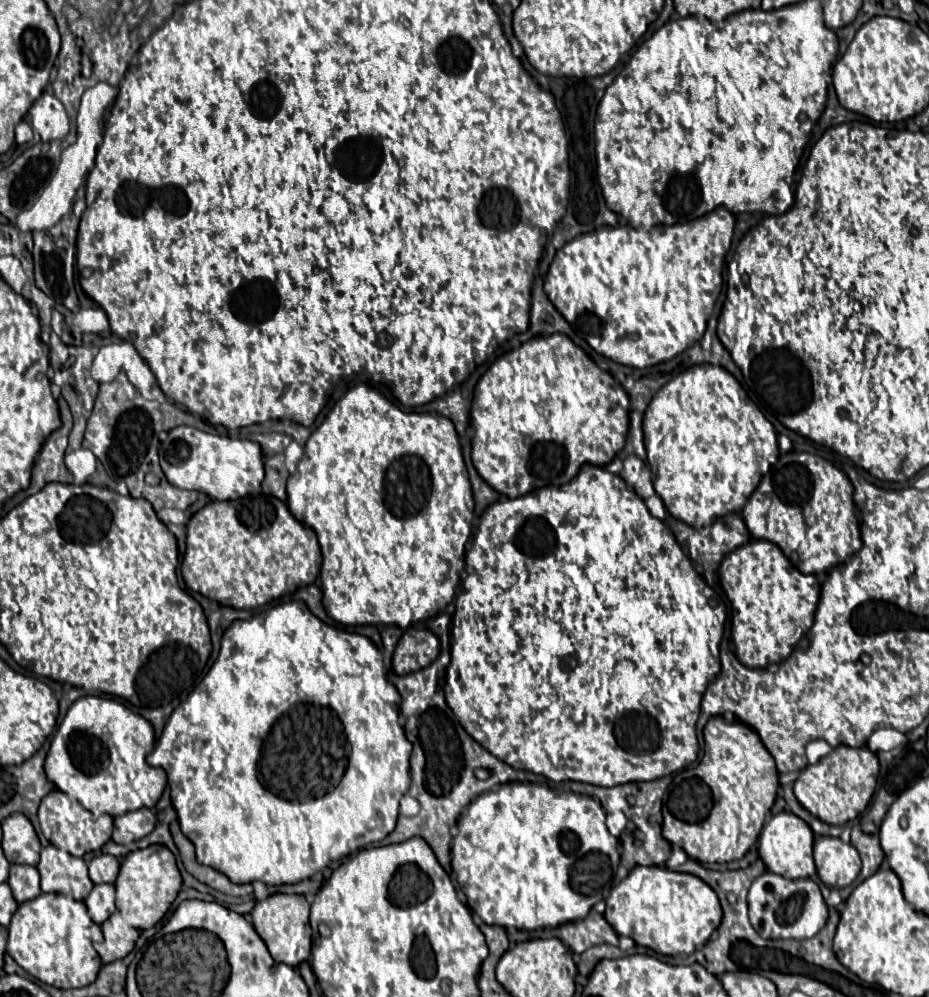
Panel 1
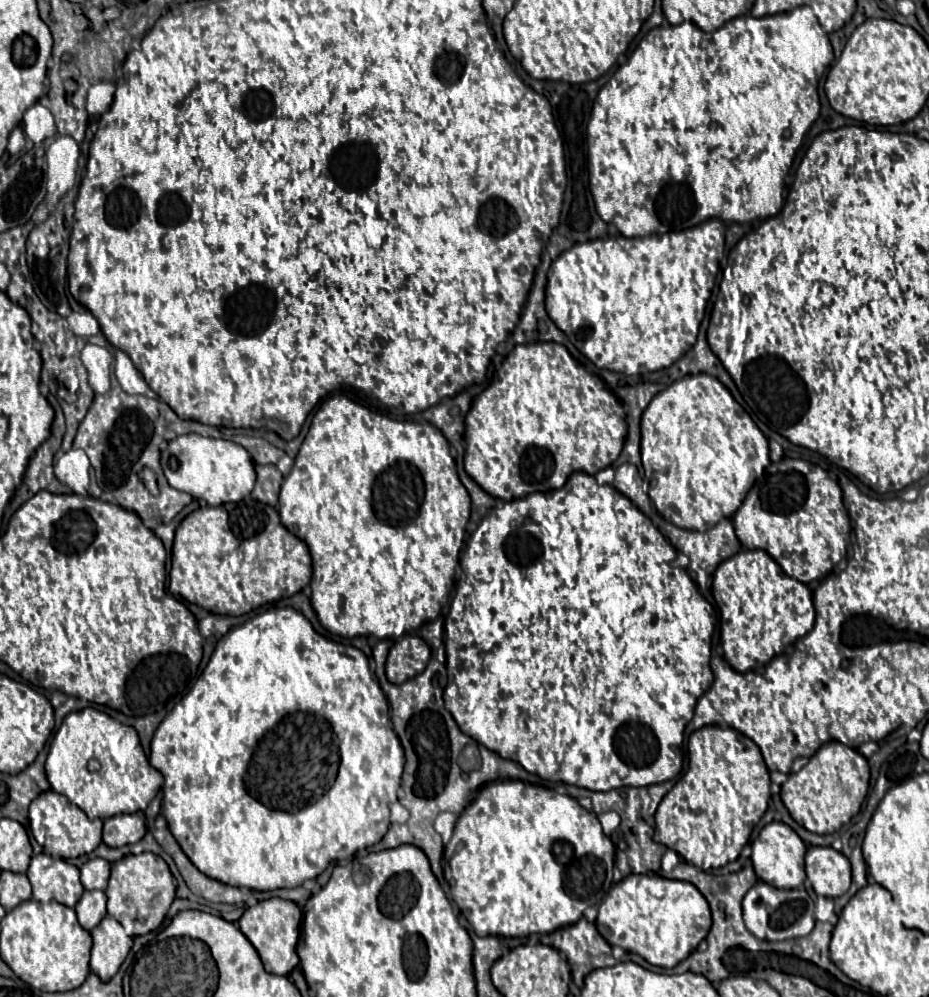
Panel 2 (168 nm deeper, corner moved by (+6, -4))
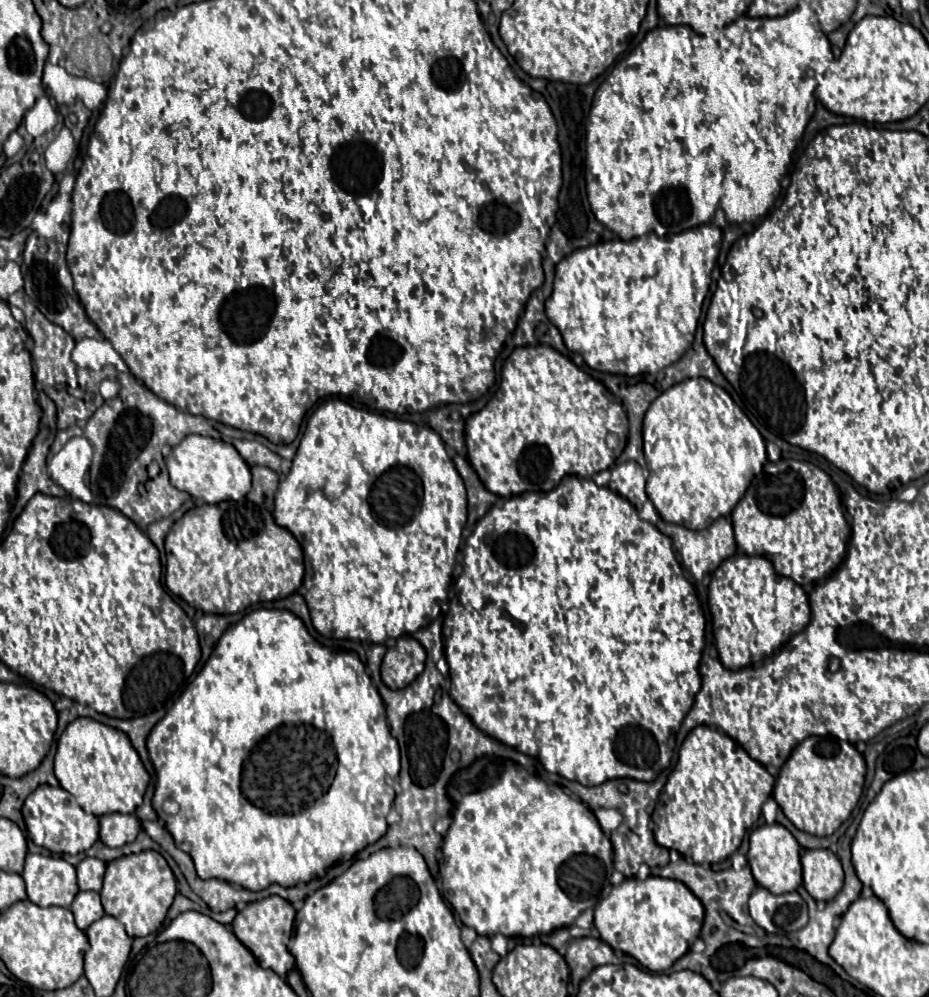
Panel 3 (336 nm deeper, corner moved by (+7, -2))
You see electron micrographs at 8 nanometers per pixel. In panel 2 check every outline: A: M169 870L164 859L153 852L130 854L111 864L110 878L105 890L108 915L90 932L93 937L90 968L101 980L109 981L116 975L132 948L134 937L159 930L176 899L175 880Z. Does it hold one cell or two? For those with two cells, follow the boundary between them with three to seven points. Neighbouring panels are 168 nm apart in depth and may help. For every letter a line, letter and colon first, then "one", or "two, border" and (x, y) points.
A: two, border (108, 915), (112, 916), (132, 938)

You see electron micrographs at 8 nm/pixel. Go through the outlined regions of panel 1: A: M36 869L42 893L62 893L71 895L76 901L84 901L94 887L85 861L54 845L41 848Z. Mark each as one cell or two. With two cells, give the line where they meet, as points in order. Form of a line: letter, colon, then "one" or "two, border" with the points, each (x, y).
A: one

